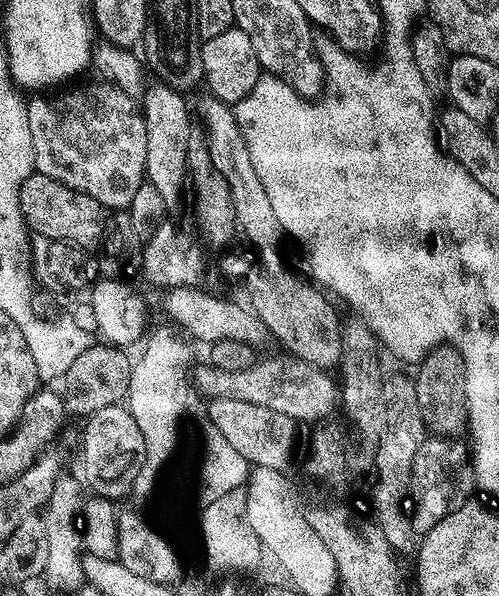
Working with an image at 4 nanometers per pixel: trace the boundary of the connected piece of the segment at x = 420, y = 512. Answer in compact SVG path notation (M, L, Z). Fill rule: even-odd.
M428 438L417 450L415 455L415 477L417 479L417 496L419 505L414 505L413 519L415 531L425 534L441 518L449 518L453 510L472 499L477 492L475 469L469 459L469 448L463 444L454 444L451 438Z

